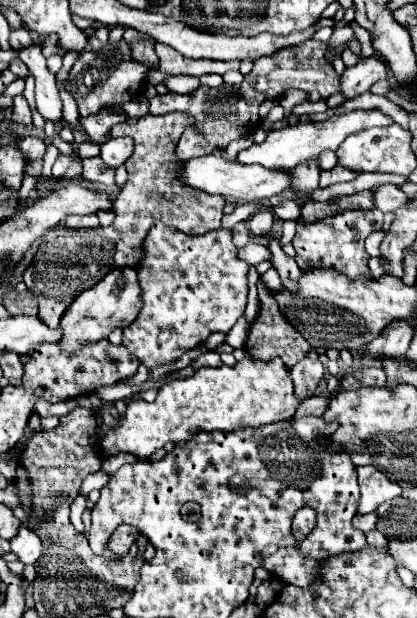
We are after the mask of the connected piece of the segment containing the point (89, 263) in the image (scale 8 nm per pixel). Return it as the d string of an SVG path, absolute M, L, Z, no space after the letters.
M167 113L159 117L145 115L133 125L115 125L111 129L115 135L133 137L135 141L135 151L125 163L129 179L115 199L115 221L111 227L97 229L55 227L43 235L33 263L23 273L27 289L35 291L39 301L41 321L47 321L53 329L59 327L63 313L79 293L91 289L117 267L137 267L143 257L145 235L157 219L187 235L205 235L221 229L225 197L191 189L179 181L183 163L175 155L175 147L189 125L193 125L193 117L185 113Z

